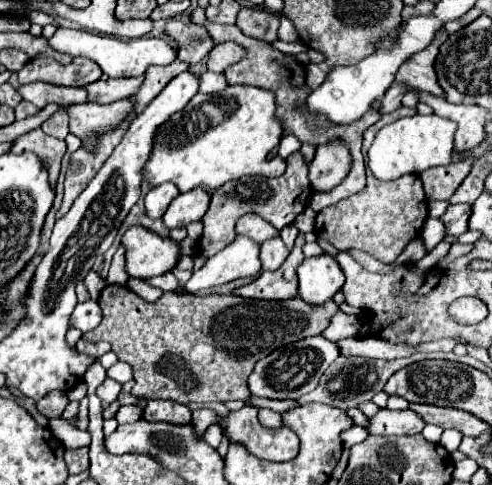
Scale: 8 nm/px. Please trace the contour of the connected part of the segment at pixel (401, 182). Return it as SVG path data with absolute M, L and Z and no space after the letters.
M399 107L387 115L383 115L378 122L370 126L363 135L361 153L364 157L367 187L347 199L341 199L339 203L323 209L315 219L315 233L327 239L335 249L347 251L347 249L361 249L369 253L371 257L379 259L381 263L393 263L399 253L405 249L405 245L415 239L423 223L427 219L427 197L423 193L423 185L419 175L403 175L397 179L397 187L393 187L393 181L381 183L379 179L373 179L373 174L368 167L368 149L375 139L377 132L391 121L397 121L401 117L411 117L417 113L416 108Z

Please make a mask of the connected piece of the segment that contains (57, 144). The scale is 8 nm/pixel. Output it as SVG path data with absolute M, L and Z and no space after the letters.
M33 129L29 131L27 135L19 137L15 143L13 143L13 153L23 153L23 151L31 151L31 153L37 153L37 157L45 163L47 171L49 171L49 181L51 185L55 187L57 183L57 177L59 177L59 167L61 167L61 159L65 155L65 141L61 139L55 139L55 137L49 137L45 135L41 129Z

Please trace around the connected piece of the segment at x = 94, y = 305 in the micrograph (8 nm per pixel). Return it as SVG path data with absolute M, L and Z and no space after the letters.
M89 299L75 307L75 311L71 315L71 327L77 327L83 333L87 333L87 331L93 331L101 323L101 319L103 319L103 315L101 315L99 303Z

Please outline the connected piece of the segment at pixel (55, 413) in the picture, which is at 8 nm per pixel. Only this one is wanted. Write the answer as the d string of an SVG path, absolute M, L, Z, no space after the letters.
M51 391L45 399L37 401L37 411L49 419L55 419L61 416L69 399L64 391Z

